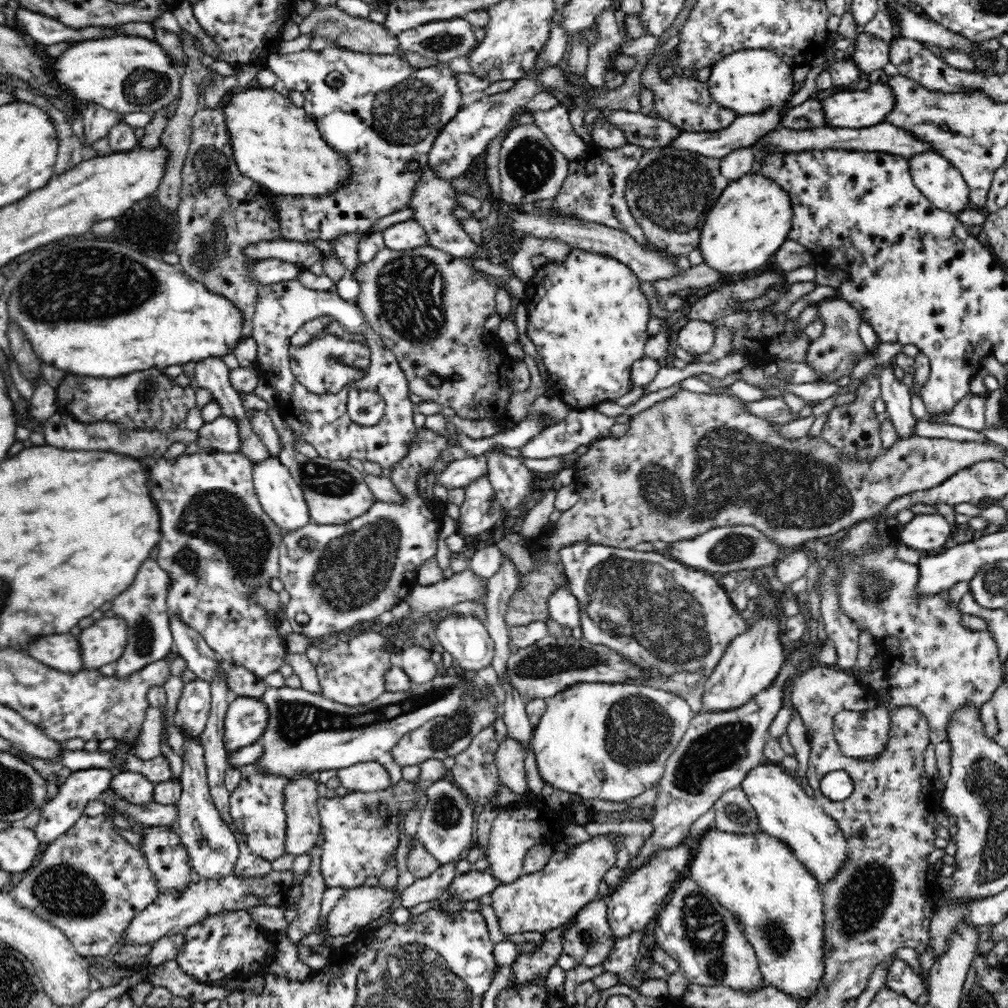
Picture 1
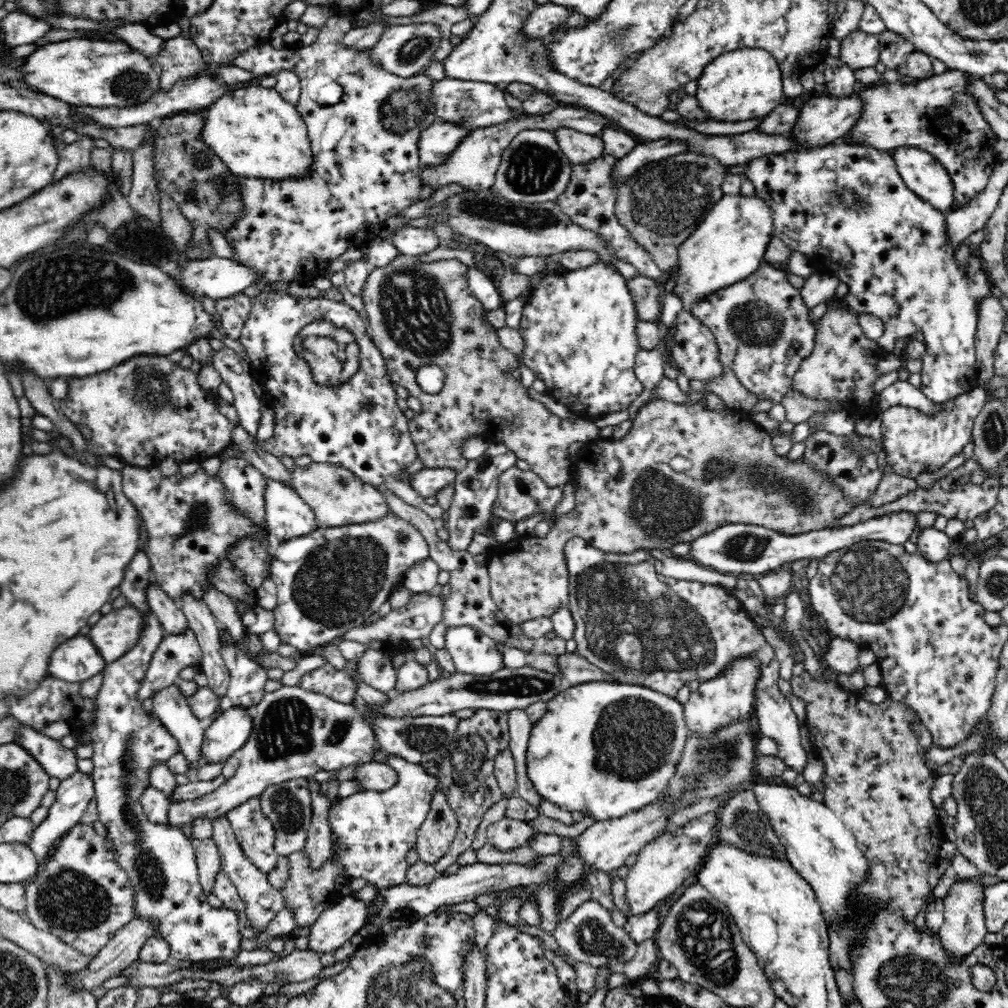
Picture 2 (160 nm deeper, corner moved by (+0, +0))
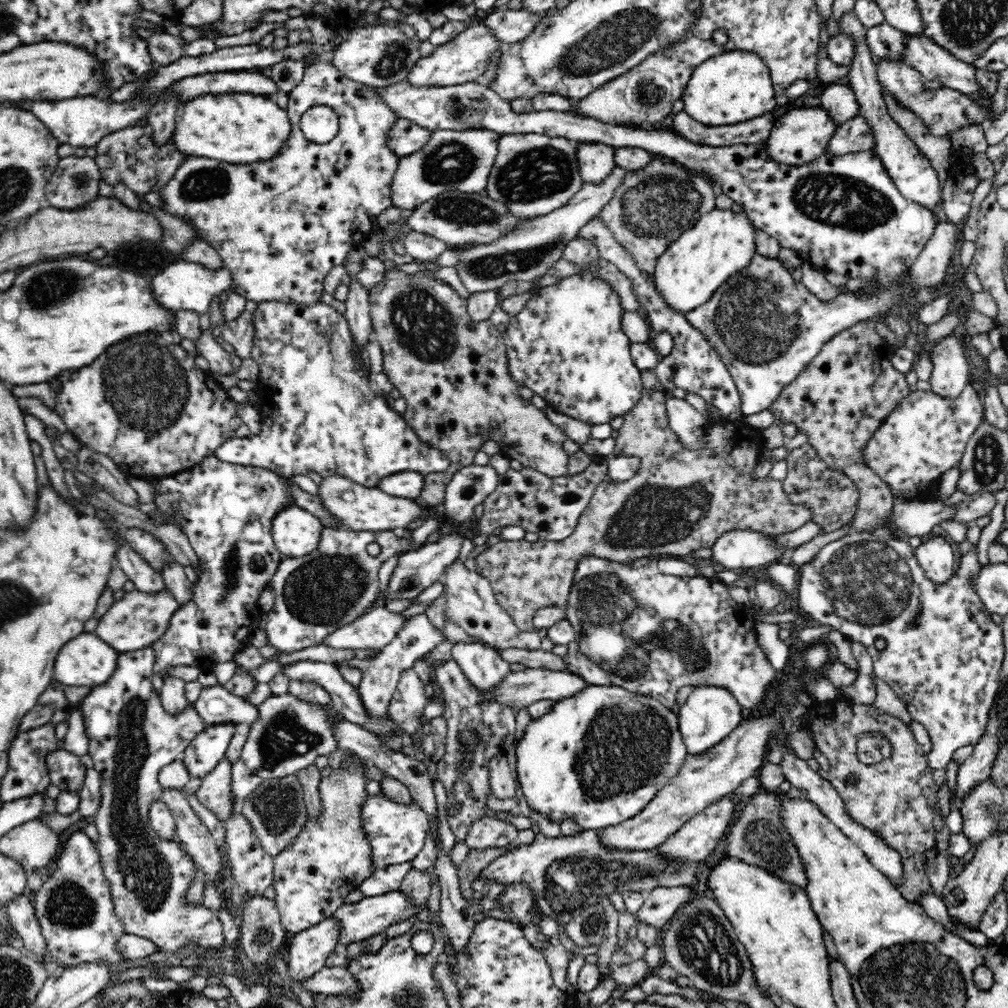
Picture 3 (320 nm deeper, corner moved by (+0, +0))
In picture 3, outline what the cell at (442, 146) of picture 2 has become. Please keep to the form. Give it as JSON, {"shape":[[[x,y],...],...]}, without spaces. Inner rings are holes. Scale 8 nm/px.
{"shape":[[[397,118],[394,125],[388,130],[386,145],[392,153],[400,158],[412,154],[422,148],[430,139],[431,131],[416,124]]]}

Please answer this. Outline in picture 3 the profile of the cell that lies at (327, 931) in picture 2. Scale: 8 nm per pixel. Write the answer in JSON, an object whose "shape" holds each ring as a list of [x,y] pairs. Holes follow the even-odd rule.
{"shape":[[[324,919],[316,926],[294,934],[287,944],[289,961],[288,978],[292,984],[299,986],[302,981],[315,975],[332,954],[338,944],[340,925],[334,919]]]}

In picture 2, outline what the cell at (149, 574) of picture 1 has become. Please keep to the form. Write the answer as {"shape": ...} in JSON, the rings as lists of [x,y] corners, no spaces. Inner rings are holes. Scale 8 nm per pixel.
{"shape":[[[138,551],[124,570],[124,579],[119,585],[122,594],[126,597],[128,604],[138,607],[142,613],[146,613],[146,630],[143,631],[142,640],[121,658],[110,662],[103,670],[102,685],[94,698],[94,723],[88,731],[93,747],[90,759],[94,763],[91,775],[94,781],[95,797],[97,800],[98,821],[106,827],[106,838],[110,845],[114,845],[117,855],[117,864],[126,875],[132,885],[132,919],[146,919],[150,923],[150,929],[154,936],[160,936],[168,941],[170,954],[181,961],[187,961],[196,966],[207,966],[224,962],[234,961],[236,954],[240,952],[240,930],[238,930],[238,916],[236,911],[222,906],[214,908],[206,901],[206,895],[202,892],[199,883],[199,868],[195,856],[195,850],[191,840],[182,833],[179,826],[155,825],[148,821],[141,803],[142,793],[153,782],[149,777],[150,769],[156,763],[166,763],[170,757],[179,752],[179,742],[174,738],[156,714],[147,714],[143,710],[142,700],[137,693],[140,690],[143,678],[149,669],[151,659],[157,652],[160,642],[163,640],[161,625],[153,616],[148,605],[146,592],[151,584],[150,561],[148,557]]]}

